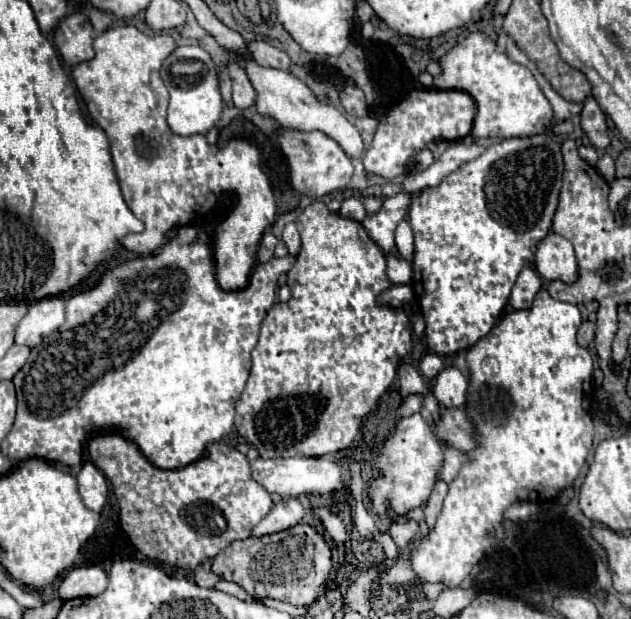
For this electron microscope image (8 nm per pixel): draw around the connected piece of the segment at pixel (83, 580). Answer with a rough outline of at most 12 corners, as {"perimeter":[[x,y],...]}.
{"perimeter":[[102,567],[72,569],[60,583],[62,601],[94,597],[108,585]]}

